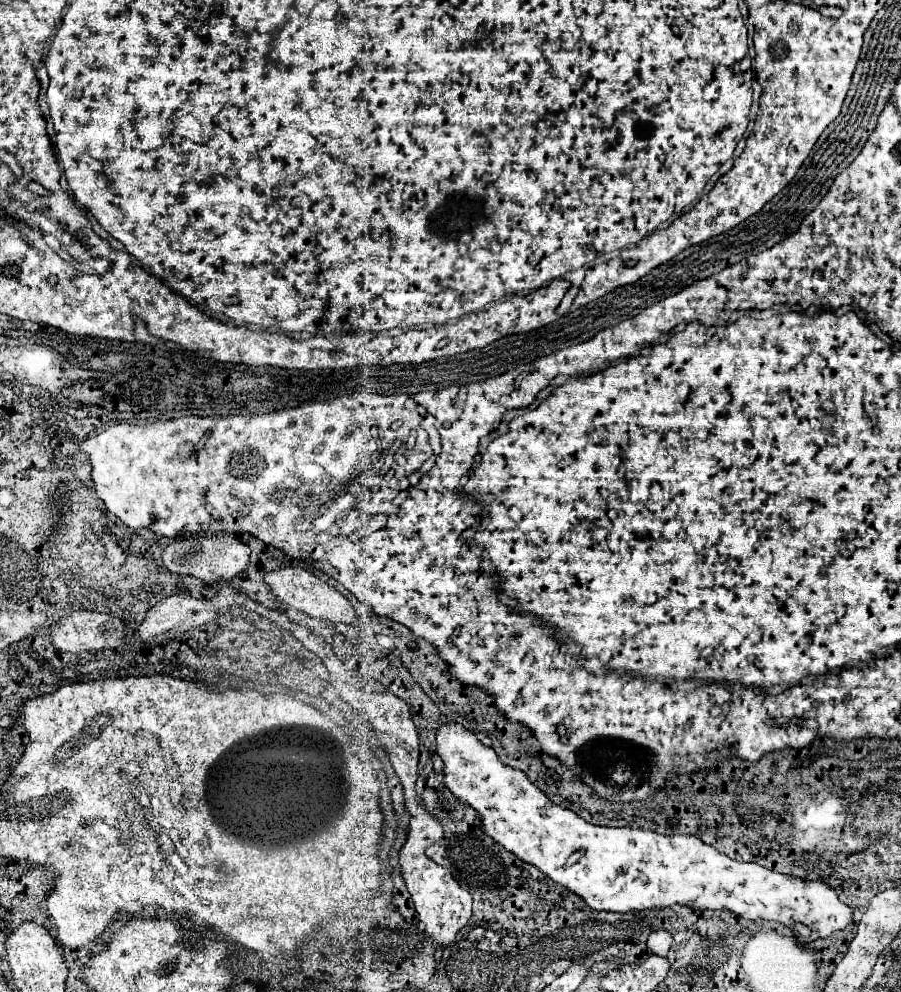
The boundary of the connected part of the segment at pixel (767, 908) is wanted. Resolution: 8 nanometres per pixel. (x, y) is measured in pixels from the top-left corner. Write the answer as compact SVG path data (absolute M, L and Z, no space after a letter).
M457 723L441 725L437 733L437 751L445 761L445 785L453 791L455 797L471 805L481 815L483 831L487 831L487 835L501 843L507 851L515 853L521 861L535 865L555 883L569 887L595 911L627 913L671 905L687 905L695 909L729 909L751 921L779 921L793 929L801 945L829 937L833 931L845 929L851 923L851 907L839 901L837 893L825 883L803 881L769 871L757 863L729 859L693 835L661 835L641 829L595 827L579 815L573 815L573 811L561 811L561 807L539 793L539 789L525 777L523 771L503 765L491 747L479 743L475 733L459 727Z

